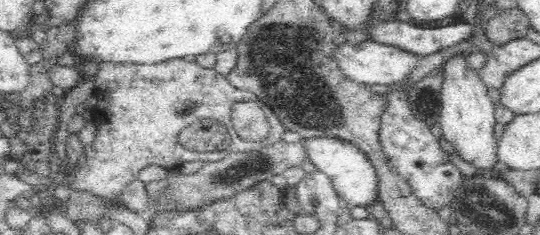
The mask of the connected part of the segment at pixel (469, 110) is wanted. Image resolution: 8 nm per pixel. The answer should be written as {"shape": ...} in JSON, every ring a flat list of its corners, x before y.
{"shape":[[457,55,443,64,445,80,441,89,442,105,437,121,442,128,443,138,455,149,455,154,473,164,478,173,485,173,491,171,498,160,498,141,493,135,496,123,495,104,488,95,488,87,477,77,477,70,469,69,465,60,465,56]]}

